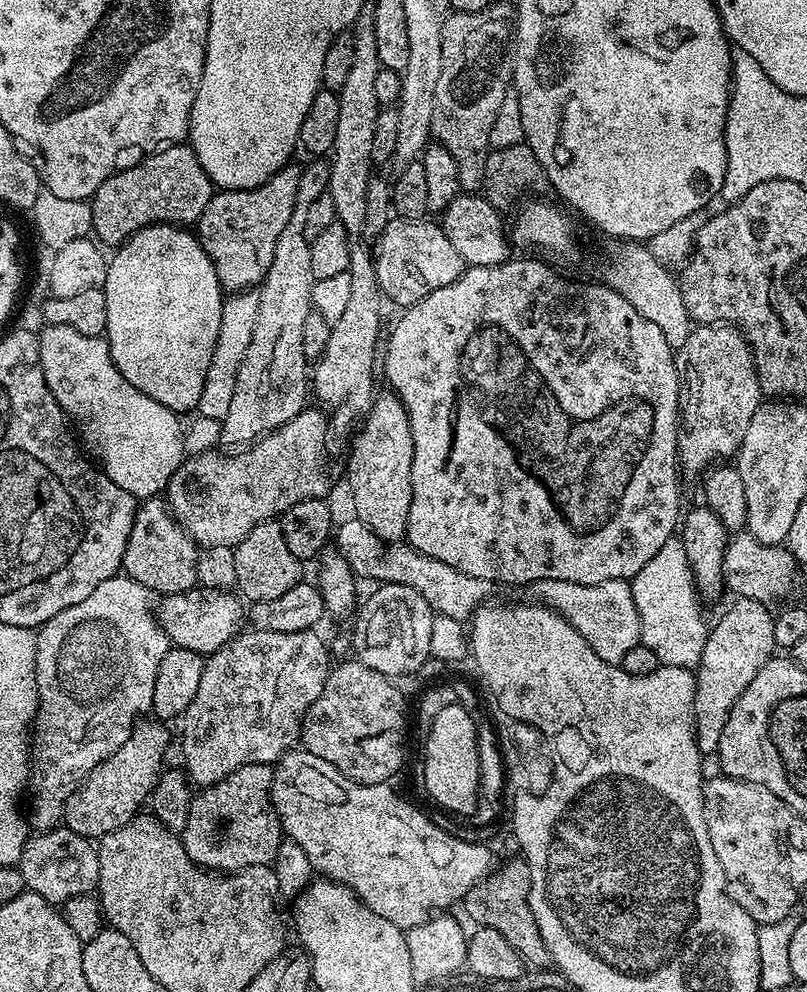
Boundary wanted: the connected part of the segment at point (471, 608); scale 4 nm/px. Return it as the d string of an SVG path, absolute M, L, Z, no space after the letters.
M349 518L335 525L335 551L348 563L350 570L356 573L361 581L376 580L380 584L401 584L410 586L426 598L433 613L454 618L464 622L473 616L482 602L489 599L494 586L488 580L470 578L470 574L462 574L462 570L454 570L454 566L446 566L446 562L438 562L438 558L430 558L422 554L407 542L388 542L378 539L361 520Z

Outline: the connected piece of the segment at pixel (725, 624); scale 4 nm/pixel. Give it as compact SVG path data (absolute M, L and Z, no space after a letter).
M745 596L733 601L732 608L726 609L720 621L709 627L702 658L694 669L694 722L698 750L702 754L719 753L722 730L726 730L726 718L730 718L734 702L738 702L742 690L754 682L754 674L758 674L758 670L762 670L762 666L773 659L778 648L774 634L774 612L768 609L769 605L765 601L751 600Z

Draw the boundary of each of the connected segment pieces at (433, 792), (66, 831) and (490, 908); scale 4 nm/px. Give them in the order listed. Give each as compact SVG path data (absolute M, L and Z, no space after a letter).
M460 704L447 706L426 724L428 737L424 740L424 788L440 808L471 817L477 808L479 792L479 760L476 749L478 720Z
M63 826L25 839L18 867L25 889L46 898L53 906L62 906L75 896L95 893L100 883L97 845L89 837L74 834L74 830Z
M522 858L508 860L504 865L491 871L484 880L477 882L463 898L464 912L473 920L473 925L490 930L498 930L514 950L532 970L544 970L549 967L548 947L542 942L542 934L538 924L534 922L534 914L530 910L528 895L530 894L530 870Z

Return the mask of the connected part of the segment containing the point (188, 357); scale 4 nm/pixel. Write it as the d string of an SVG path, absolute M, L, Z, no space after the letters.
M151 224L138 230L113 252L116 253L111 253L108 261L108 273L103 289L106 294L106 322L108 323L106 339L110 354L114 358L114 366L118 366L122 378L126 378L126 382L130 382L130 386L142 390L142 394L154 398L154 402L166 406L171 412L185 414L184 412L190 411L191 408L193 411L202 398L202 386L206 382L206 370L210 370L210 358L214 356L214 346L218 342L218 330L222 324L222 306L226 299L226 294L220 287L210 258L200 244L200 237L196 235L195 231L184 226Z

